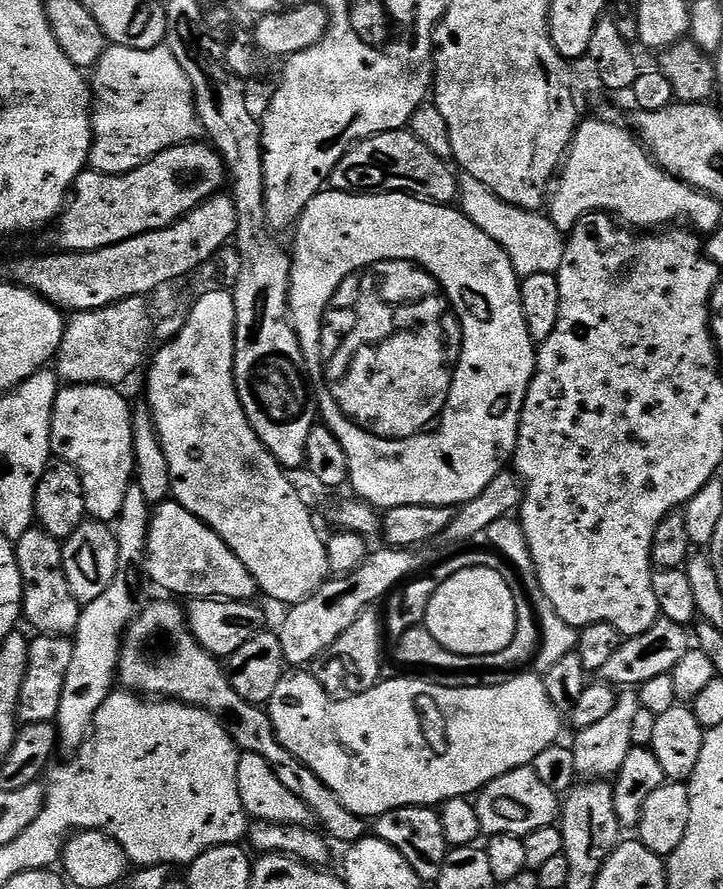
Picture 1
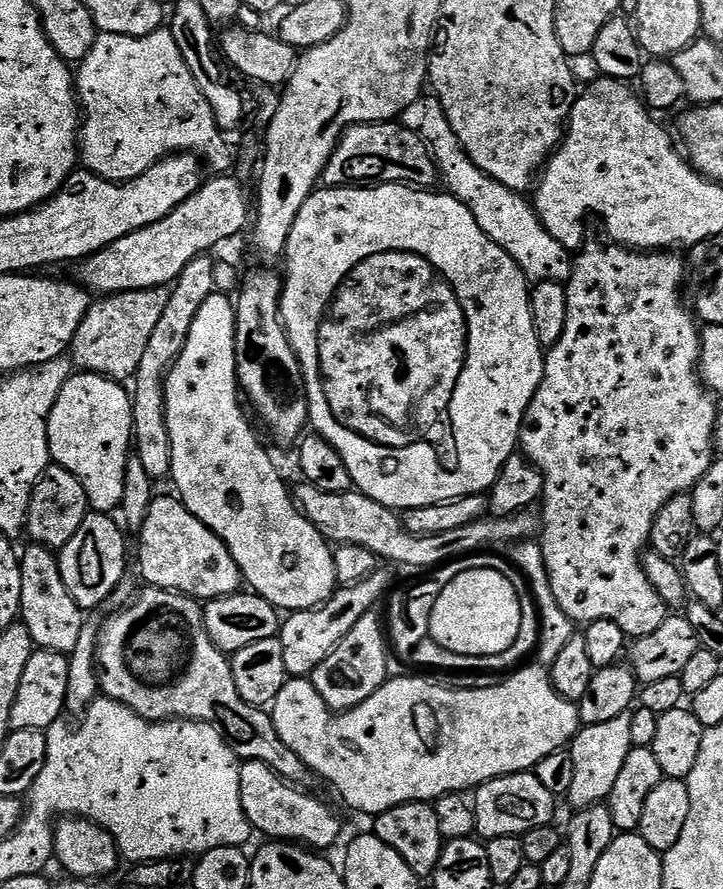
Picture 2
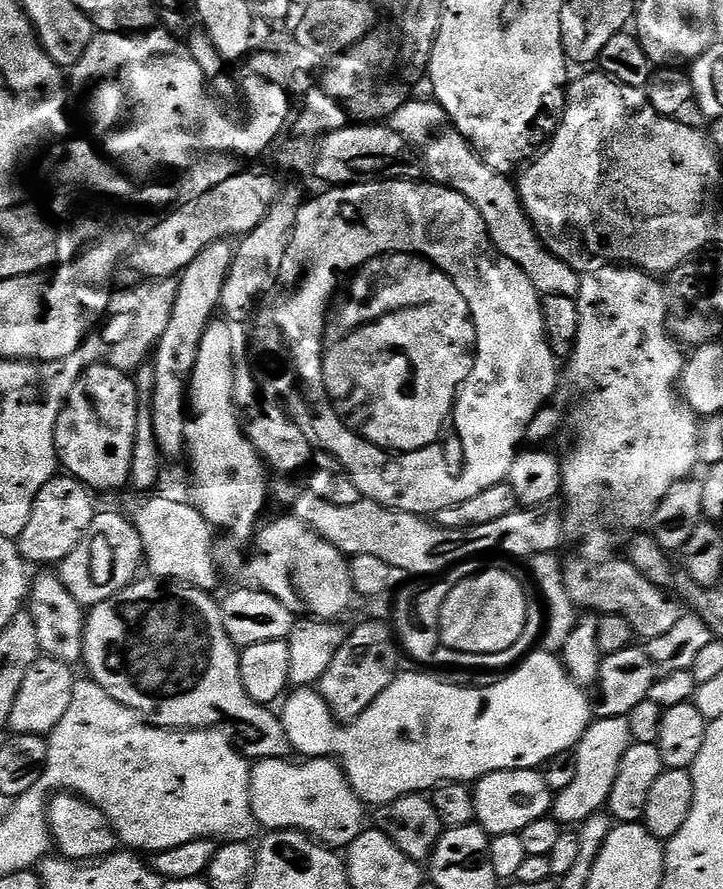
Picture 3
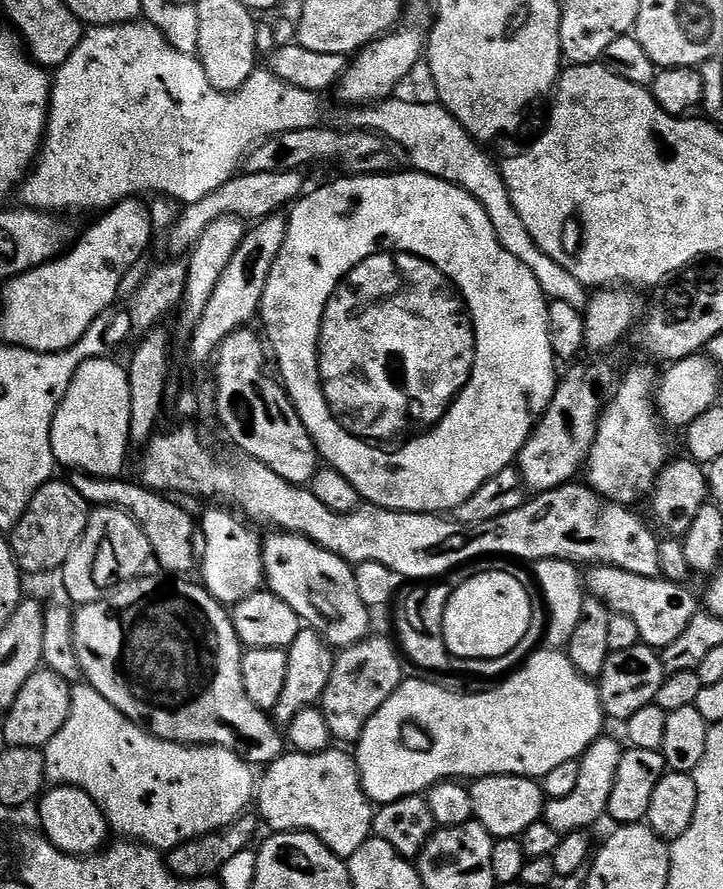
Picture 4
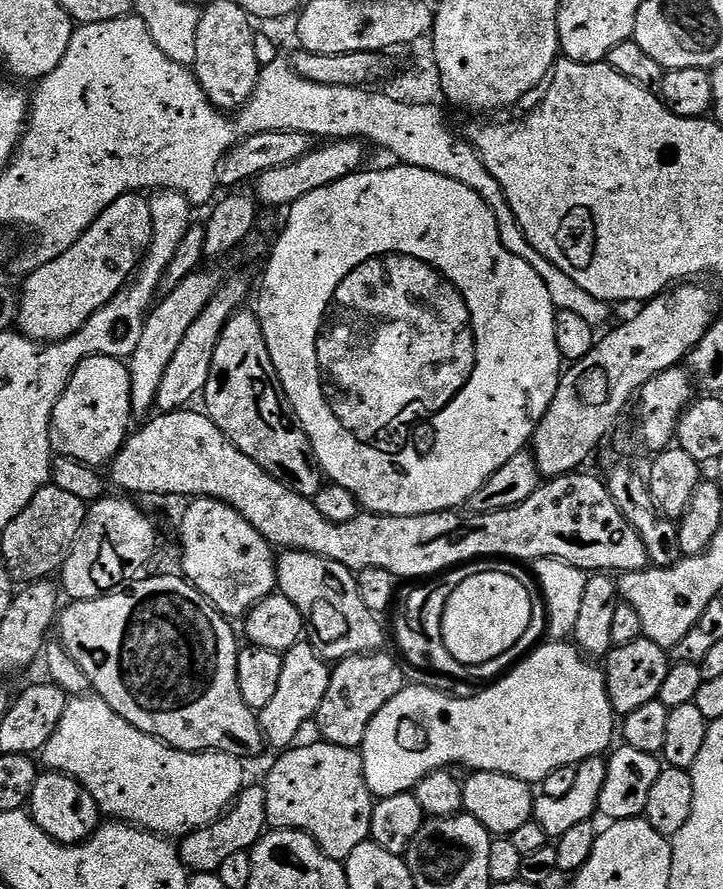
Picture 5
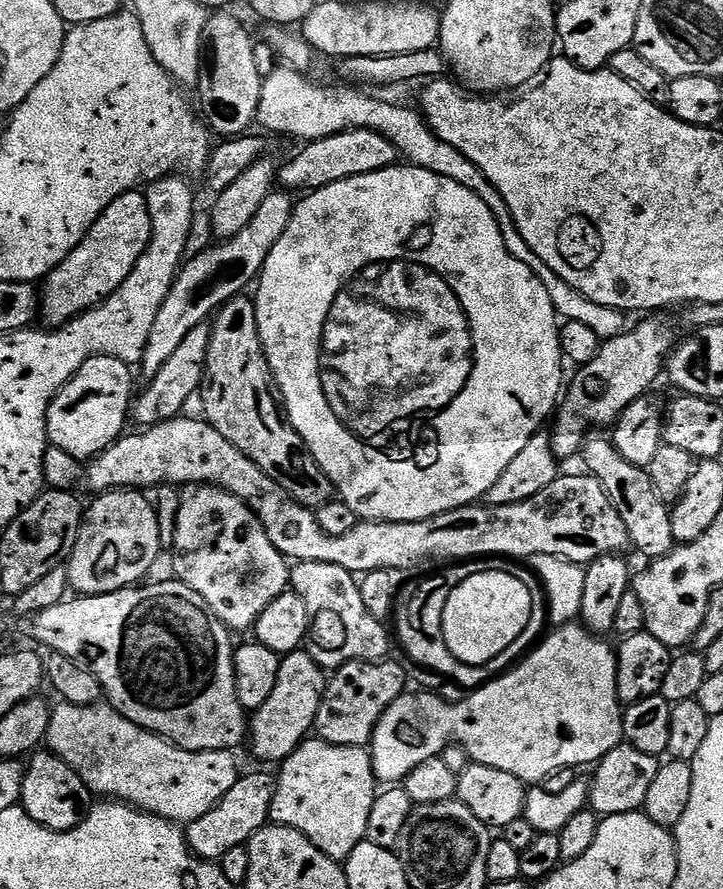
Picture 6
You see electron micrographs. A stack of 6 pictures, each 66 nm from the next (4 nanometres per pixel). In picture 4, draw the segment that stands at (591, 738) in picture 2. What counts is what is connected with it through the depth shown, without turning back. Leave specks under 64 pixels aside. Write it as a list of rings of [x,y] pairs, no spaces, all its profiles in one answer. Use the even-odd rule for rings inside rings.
[[[608,734],[601,735],[599,740],[584,751],[580,757],[580,773],[578,782],[574,785],[571,794],[566,798],[548,800],[544,806],[543,820],[549,824],[555,832],[582,832],[592,830],[592,827],[608,815],[608,803],[610,802],[610,790],[614,790],[614,774],[618,774],[618,762],[622,762],[625,749],[620,748],[616,740],[611,740]]]

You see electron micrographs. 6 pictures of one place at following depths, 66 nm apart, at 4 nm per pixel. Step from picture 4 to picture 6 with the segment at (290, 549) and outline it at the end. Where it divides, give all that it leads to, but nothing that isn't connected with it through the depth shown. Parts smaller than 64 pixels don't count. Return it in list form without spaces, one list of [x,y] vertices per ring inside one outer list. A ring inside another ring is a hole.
[[[322,562],[297,563],[290,572],[290,588],[300,597],[310,617],[310,639],[306,651],[325,670],[341,668],[349,660],[383,661],[388,652],[388,632],[385,625],[362,602],[360,585],[353,573],[342,566]]]

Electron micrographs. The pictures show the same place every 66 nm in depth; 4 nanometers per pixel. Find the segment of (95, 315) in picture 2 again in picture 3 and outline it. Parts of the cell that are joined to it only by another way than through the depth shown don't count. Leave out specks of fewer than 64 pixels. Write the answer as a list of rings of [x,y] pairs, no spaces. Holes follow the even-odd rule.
[[[145,279],[130,288],[115,290],[109,295],[107,313],[116,318],[128,320],[128,332],[113,344],[107,363],[120,372],[133,373],[137,371],[155,349],[166,325],[170,320],[170,313],[177,298],[179,279]]]

